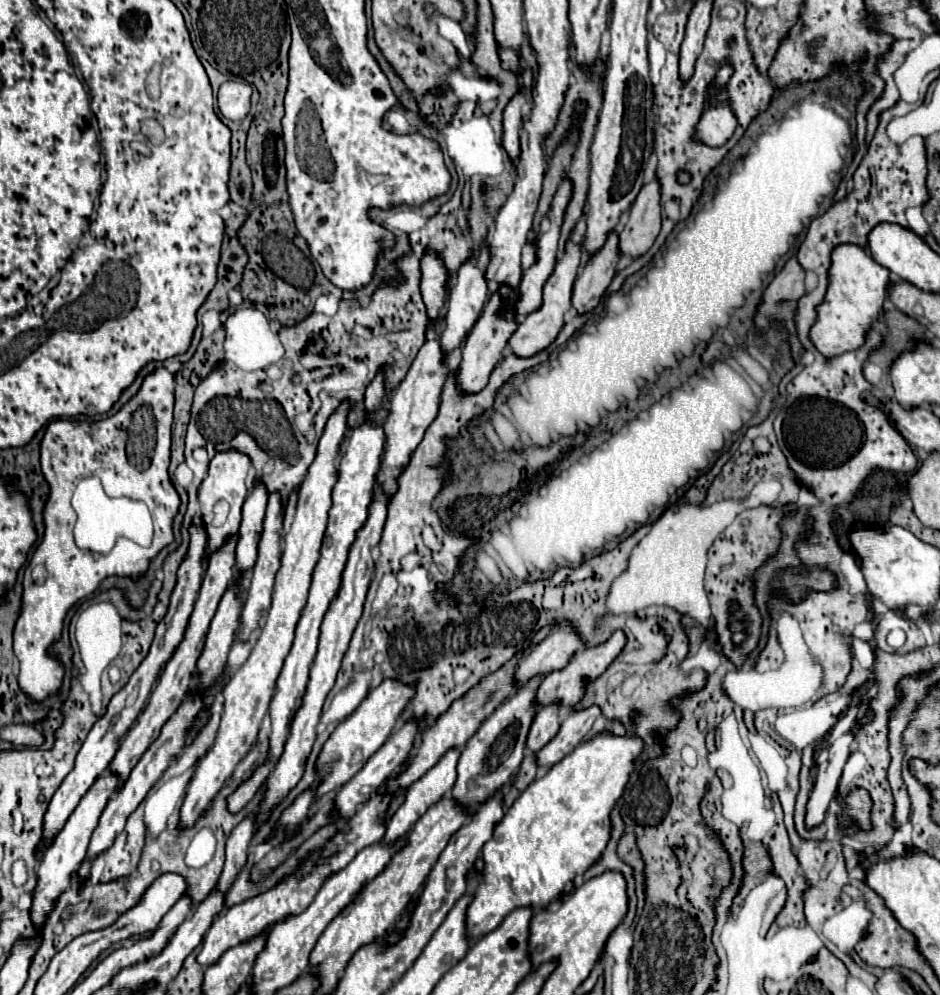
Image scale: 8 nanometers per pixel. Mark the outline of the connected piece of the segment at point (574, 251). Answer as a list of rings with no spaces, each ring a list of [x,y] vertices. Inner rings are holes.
[[[570,233],[568,241],[566,241],[566,247],[564,247],[564,253],[558,257],[556,265],[554,265],[554,271],[552,275],[548,277],[548,281],[544,283],[544,297],[542,297],[542,307],[532,311],[530,315],[526,315],[524,323],[518,325],[518,329],[512,333],[508,345],[510,349],[516,353],[516,355],[522,355],[522,357],[530,357],[542,349],[546,349],[558,335],[558,331],[562,329],[564,325],[564,315],[566,311],[570,309],[570,299],[572,299],[572,287],[574,287],[574,279],[576,279],[576,273],[578,273],[578,267],[582,263],[582,243],[574,241],[574,233]]]

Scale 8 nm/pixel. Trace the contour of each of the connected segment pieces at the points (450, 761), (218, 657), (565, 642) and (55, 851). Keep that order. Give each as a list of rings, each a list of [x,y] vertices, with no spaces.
[[[450,749],[420,781],[414,781],[400,809],[390,817],[384,833],[384,843],[396,843],[402,835],[406,835],[412,825],[428,811],[430,805],[440,801],[440,797],[448,795],[456,781],[456,761],[460,757],[458,749]]]
[[[240,575],[234,577],[232,585],[220,599],[216,617],[208,629],[204,653],[200,655],[196,667],[204,669],[204,677],[200,677],[200,685],[204,685],[204,689],[208,689],[208,685],[212,685],[220,673],[224,673],[230,647],[236,641],[236,629],[240,629],[240,605],[244,605],[244,601],[236,601],[236,581],[240,581]]]
[[[562,625],[554,629],[516,665],[516,673],[514,673],[516,689],[524,687],[532,677],[544,677],[556,669],[562,669],[572,657],[572,653],[580,647],[582,641],[570,629],[570,625]]]
[[[106,771],[104,775],[100,775],[96,779],[96,785],[92,785],[92,789],[88,789],[88,793],[80,799],[78,807],[72,811],[72,817],[68,817],[68,821],[64,823],[64,829],[60,829],[60,833],[56,833],[56,837],[52,839],[52,845],[46,847],[46,853],[44,853],[40,867],[38,867],[38,887],[34,891],[34,903],[32,903],[32,921],[36,927],[40,927],[44,923],[56,897],[64,889],[70,887],[70,875],[84,861],[92,831],[96,829],[98,817],[104,811],[104,805],[108,803],[108,799],[112,797],[114,791],[116,791],[116,777],[112,777],[112,773]]]

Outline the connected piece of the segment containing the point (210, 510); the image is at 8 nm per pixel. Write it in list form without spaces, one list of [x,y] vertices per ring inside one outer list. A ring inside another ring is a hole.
[[[228,449],[224,453],[218,453],[212,461],[210,461],[210,469],[208,469],[208,475],[204,477],[202,481],[202,487],[200,487],[200,511],[202,511],[202,521],[204,521],[204,527],[206,527],[206,533],[208,533],[208,553],[212,553],[214,549],[218,549],[222,545],[222,541],[236,533],[238,531],[238,525],[240,525],[240,513],[242,513],[242,503],[248,495],[248,487],[246,487],[246,477],[248,477],[248,471],[250,471],[250,457],[240,453],[238,449]],[[218,501],[226,501],[230,511],[228,511],[228,517],[226,521],[216,527],[212,525],[212,519],[214,519],[214,505]]]

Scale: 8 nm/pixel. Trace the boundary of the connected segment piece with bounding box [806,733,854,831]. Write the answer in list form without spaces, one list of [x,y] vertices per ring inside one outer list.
[[[844,733],[836,743],[828,749],[828,759],[822,761],[816,769],[814,787],[806,805],[806,829],[814,829],[824,821],[824,813],[838,789],[838,781],[842,775],[842,767],[848,761],[848,749],[854,743],[852,733]]]

